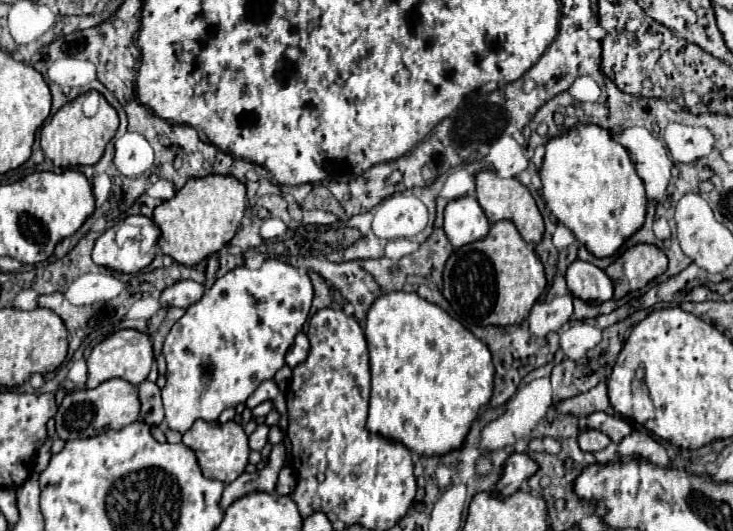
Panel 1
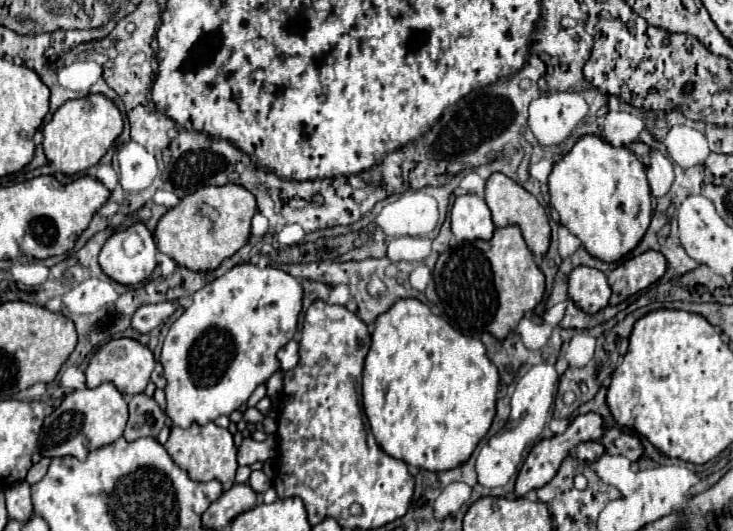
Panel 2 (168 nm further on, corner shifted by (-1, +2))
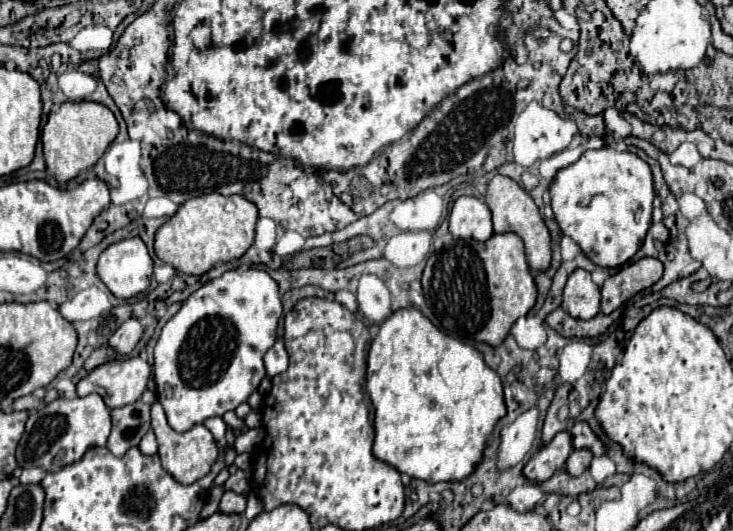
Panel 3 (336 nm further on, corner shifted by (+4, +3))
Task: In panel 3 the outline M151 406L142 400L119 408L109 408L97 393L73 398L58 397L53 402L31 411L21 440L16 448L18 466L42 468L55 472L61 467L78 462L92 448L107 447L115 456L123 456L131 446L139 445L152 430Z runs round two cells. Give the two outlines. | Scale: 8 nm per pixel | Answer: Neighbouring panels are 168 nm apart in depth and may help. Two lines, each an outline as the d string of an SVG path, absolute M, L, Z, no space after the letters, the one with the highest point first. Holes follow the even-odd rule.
M91 393L83 397L58 397L31 411L16 448L18 466L35 466L46 472L55 472L72 462L78 462L92 448L106 447L112 429L111 410L100 394Z
M142 400L112 408L112 429L106 447L115 456L123 456L131 446L139 445L145 434L152 430L151 406Z

